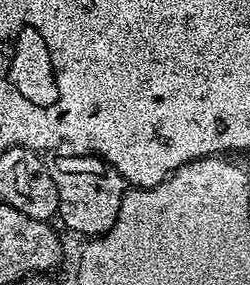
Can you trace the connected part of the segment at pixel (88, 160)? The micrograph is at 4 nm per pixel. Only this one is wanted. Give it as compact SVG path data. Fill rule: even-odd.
M92 153L76 154L57 155L47 163L57 190L59 219L84 237L100 237L115 225L127 194L127 184L125 178L104 159Z

